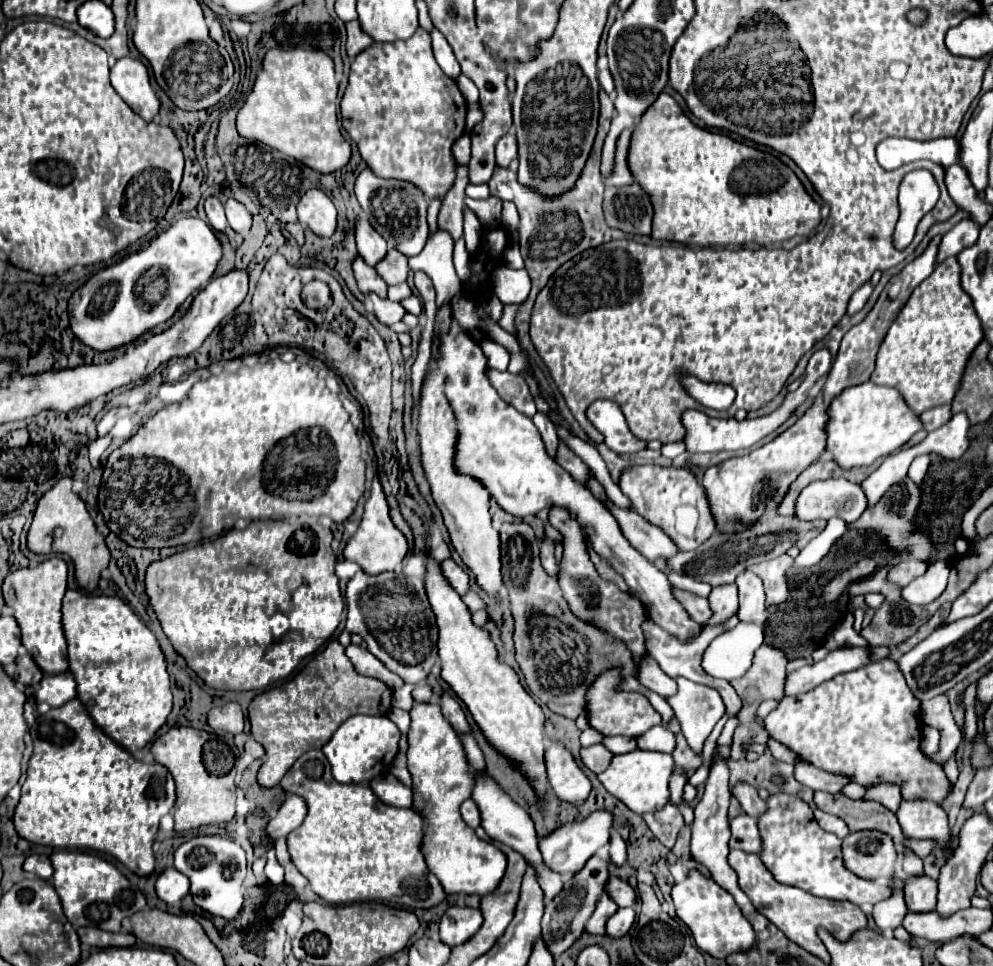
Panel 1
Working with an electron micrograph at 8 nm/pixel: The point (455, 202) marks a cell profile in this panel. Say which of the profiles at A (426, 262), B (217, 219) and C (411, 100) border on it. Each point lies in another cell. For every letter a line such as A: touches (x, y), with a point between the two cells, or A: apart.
A: touches (447, 232)
B: apart
C: touches (453, 181)

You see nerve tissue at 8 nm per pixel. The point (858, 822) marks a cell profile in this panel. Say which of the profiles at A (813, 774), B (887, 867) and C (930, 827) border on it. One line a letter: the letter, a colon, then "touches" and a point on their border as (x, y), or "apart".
A: touches (826, 791)
B: touches (877, 830)
C: touches (900, 828)

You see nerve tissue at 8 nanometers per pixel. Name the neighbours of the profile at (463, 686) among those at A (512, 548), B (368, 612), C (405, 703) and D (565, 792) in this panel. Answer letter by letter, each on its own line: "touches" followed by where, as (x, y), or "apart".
A: touches (534, 698)
B: touches (434, 618)
C: apart
D: touches (544, 763)

